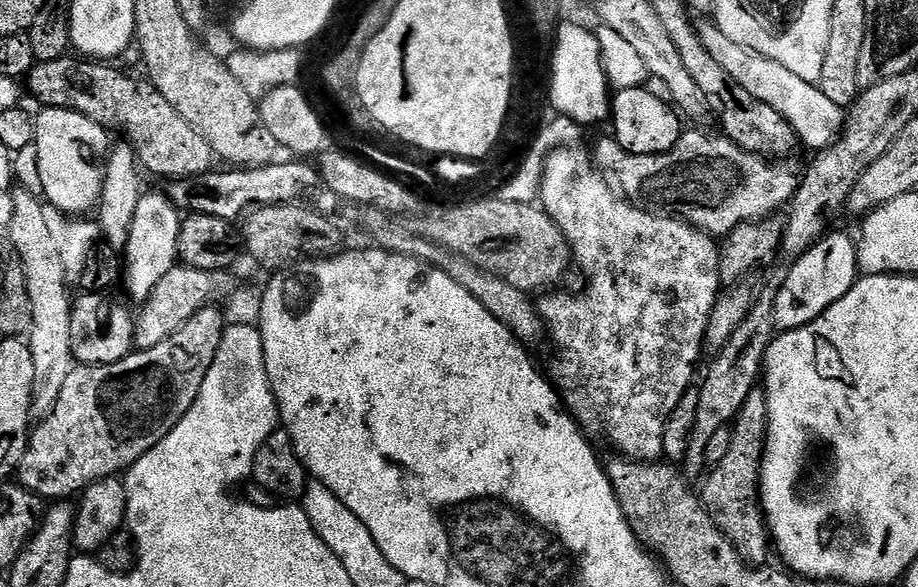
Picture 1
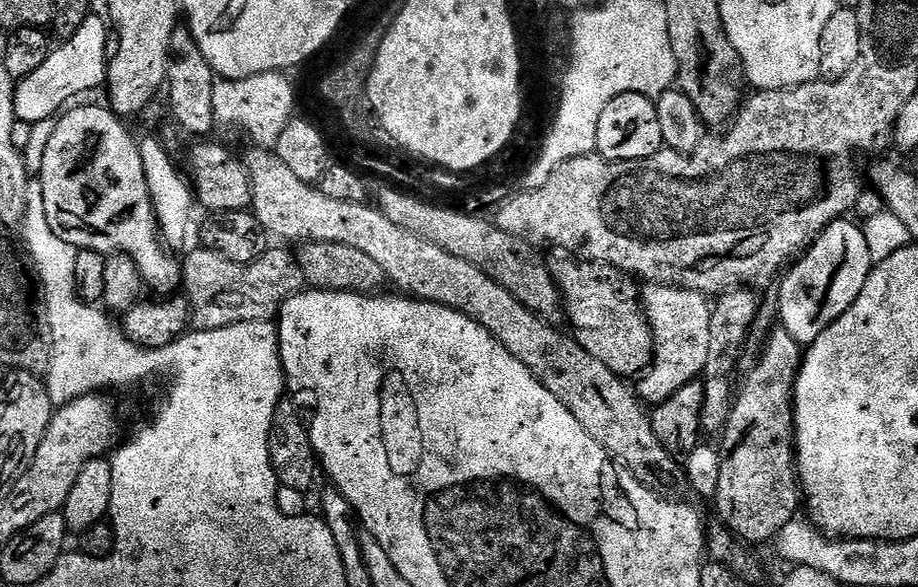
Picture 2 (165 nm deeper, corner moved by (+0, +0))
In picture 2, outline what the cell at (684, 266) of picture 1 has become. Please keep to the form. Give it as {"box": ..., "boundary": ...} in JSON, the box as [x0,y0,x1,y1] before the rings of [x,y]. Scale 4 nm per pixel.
{"box":[638,282,712,406],"boundary":[[[651,282],[643,285],[642,303],[644,316],[652,327],[654,343],[652,362],[638,380],[638,395],[645,405],[655,406],[666,402],[670,394],[682,390],[682,386],[686,386],[703,373],[706,353],[710,351],[712,310],[709,297],[703,292]]]}

